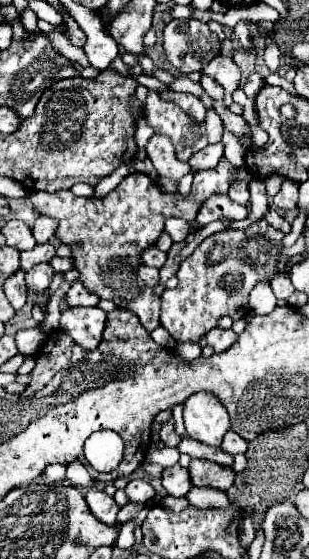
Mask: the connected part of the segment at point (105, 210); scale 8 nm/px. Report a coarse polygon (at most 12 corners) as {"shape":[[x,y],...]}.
{"shape":[[236,167],[198,171],[186,199],[130,173],[102,199],[32,191],[80,281],[156,327],[140,251],[194,221]]}

